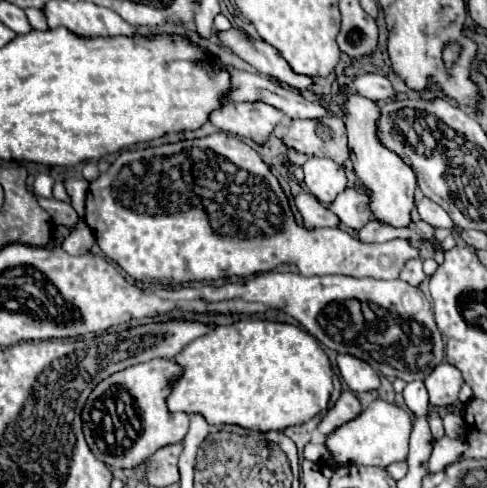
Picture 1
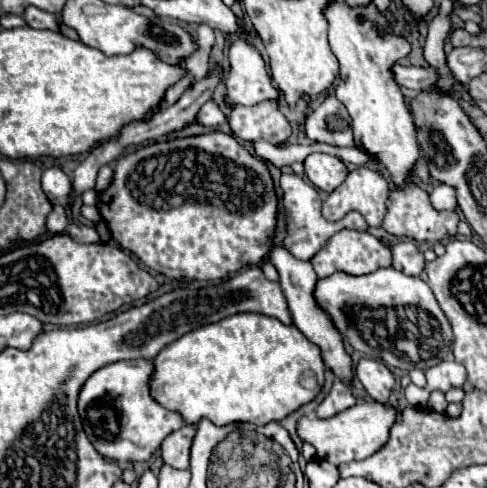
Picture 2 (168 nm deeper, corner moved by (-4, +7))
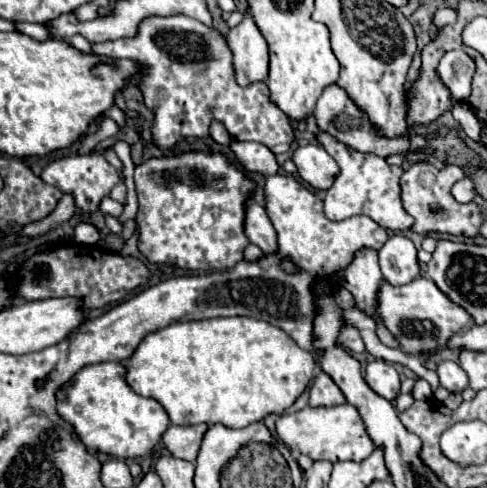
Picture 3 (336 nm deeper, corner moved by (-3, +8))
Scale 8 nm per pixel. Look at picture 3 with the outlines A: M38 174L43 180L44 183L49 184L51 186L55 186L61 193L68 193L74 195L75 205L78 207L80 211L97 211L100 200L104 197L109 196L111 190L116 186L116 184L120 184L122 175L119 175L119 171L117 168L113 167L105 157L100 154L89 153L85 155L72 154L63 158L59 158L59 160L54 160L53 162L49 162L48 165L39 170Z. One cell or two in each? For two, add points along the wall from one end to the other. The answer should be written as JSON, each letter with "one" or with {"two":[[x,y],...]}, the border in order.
{"A":"one"}

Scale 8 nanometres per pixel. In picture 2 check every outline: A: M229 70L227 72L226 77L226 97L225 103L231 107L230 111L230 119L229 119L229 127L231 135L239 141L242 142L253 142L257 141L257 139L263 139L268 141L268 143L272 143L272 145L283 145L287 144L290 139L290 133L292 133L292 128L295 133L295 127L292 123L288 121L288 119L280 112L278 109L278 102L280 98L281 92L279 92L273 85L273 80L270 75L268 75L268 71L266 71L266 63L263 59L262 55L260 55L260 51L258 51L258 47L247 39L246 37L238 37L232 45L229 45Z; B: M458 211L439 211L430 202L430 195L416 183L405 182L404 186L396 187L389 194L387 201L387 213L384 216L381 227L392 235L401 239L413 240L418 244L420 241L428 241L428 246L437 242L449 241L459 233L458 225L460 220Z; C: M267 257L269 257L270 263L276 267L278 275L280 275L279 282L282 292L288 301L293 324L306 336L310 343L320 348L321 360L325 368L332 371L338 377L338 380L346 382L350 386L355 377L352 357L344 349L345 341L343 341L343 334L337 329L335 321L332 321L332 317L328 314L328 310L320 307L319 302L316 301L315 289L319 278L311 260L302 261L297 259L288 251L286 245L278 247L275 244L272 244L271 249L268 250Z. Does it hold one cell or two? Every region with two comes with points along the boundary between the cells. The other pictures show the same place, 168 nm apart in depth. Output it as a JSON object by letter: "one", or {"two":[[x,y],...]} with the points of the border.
{"A":{"two":[[277,102],[264,99],[255,104],[234,104],[231,107]]},"B":"one","C":"one"}

